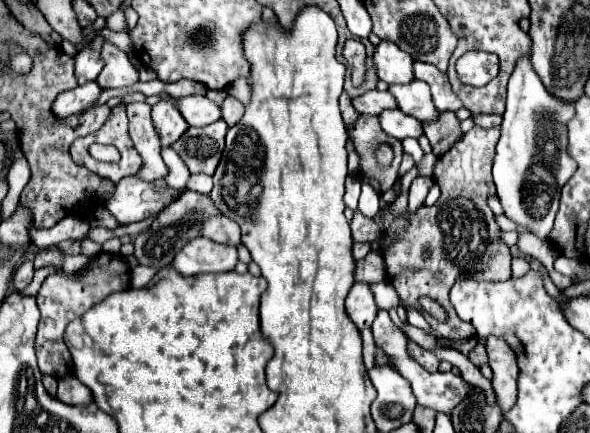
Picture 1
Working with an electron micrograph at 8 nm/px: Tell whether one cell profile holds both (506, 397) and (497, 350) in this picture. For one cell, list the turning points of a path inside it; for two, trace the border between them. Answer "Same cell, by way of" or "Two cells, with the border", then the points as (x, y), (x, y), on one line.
Same cell, by way of (504, 373)

